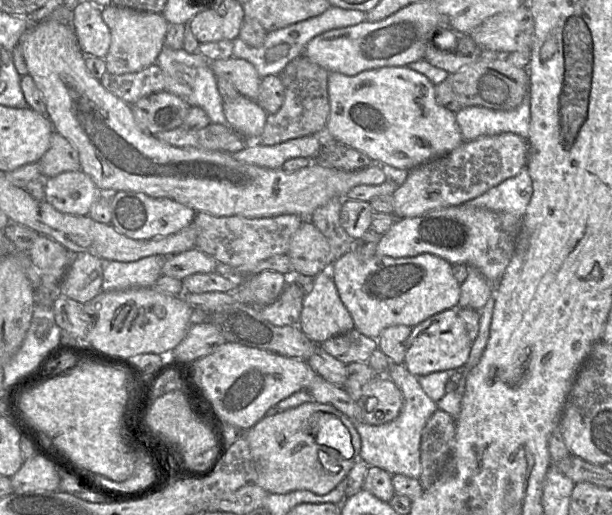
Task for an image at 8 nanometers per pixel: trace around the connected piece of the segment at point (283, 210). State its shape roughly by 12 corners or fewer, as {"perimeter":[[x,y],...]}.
{"perimeter":[[72,26],[19,39],[54,131],[102,193],[307,220],[380,164],[292,173],[176,147],[88,71]]}

